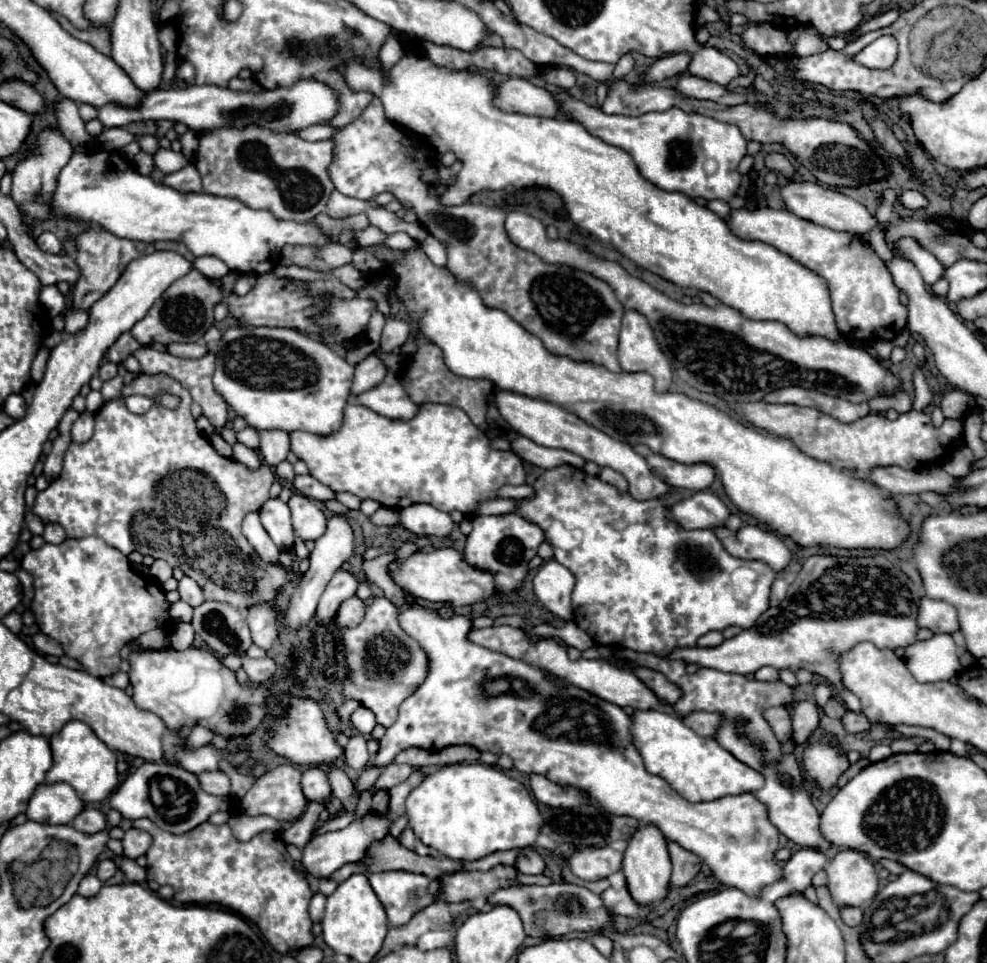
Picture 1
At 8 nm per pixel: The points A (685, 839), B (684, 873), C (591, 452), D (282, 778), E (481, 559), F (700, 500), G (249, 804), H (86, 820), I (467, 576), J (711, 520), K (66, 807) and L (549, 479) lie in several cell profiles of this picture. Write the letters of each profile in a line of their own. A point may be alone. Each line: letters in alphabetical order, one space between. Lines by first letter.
A
B
C
D G
E
F J
H
I
K
L

